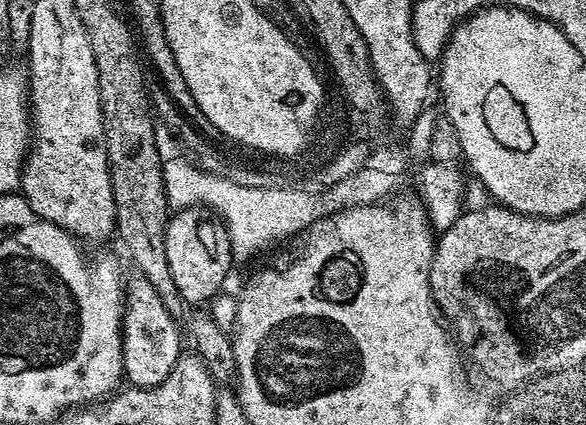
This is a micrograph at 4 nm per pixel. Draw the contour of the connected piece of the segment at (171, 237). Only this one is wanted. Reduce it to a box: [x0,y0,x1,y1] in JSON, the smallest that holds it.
[166,206,234,304]

